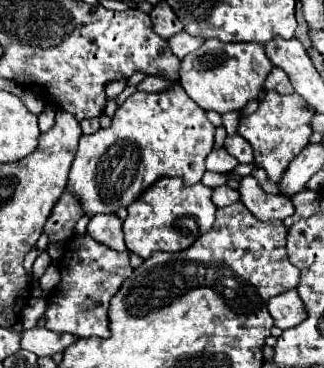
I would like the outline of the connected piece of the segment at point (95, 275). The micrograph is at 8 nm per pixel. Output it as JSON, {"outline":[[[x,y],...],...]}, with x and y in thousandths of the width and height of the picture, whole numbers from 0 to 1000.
{"outline":[[[272,633],[222,639],[204,655],[198,698],[179,715],[191,742],[185,774],[154,796],[142,829],[142,889],[173,905],[216,905],[241,921],[309,916],[327,921],[333,899],[333,818],[364,791],[377,764],[407,742],[395,682],[364,688],[302,660]]]}

